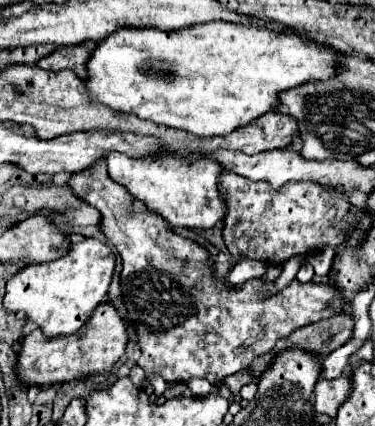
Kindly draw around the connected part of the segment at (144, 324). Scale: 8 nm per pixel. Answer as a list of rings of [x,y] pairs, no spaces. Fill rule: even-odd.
[[[97,163],[97,167],[93,167],[91,171],[71,175],[69,185],[79,199],[99,209],[103,217],[101,229],[107,241],[121,255],[121,291],[127,305],[129,321],[137,329],[141,345],[139,365],[143,367],[145,375],[159,373],[165,381],[189,381],[191,377],[205,377],[209,383],[217,385],[217,381],[225,379],[227,375],[247,369],[257,355],[271,351],[279,339],[289,337],[289,333],[297,327],[337,315],[345,307],[345,299],[333,285],[299,283],[297,279],[281,293],[271,297],[267,295],[267,283],[263,279],[251,279],[235,291],[227,289],[225,281],[215,281],[211,277],[213,271],[209,263],[209,253],[201,245],[173,233],[167,227],[165,219],[159,219],[157,213],[133,213],[131,207],[135,199],[129,195],[129,191],[125,191],[107,175],[107,163]]]

